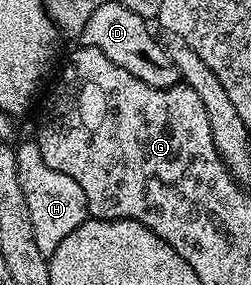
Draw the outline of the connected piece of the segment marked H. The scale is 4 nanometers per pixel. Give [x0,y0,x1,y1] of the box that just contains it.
[16,141,90,256]

